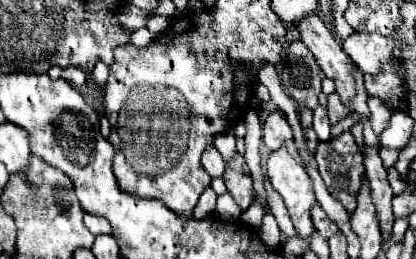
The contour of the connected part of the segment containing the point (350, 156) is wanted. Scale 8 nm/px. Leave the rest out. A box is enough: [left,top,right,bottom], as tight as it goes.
[316,133,364,213]

